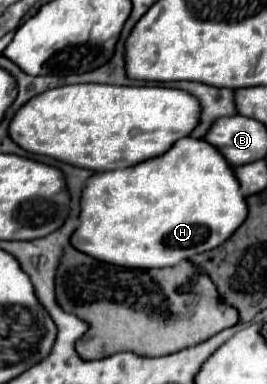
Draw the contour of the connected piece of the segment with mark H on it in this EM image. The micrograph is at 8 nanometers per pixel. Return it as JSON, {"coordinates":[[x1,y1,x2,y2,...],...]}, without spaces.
{"coordinates":[[188,137,188,141,174,145,172,153,164,153,160,161,148,161,148,165,136,165,136,169,104,171,92,177,84,189,80,223,72,235,72,247,90,257,98,257,98,261,108,261,120,267,174,267,184,259,226,243,246,217,248,205,246,197,240,193,240,181,234,167,208,141]]}

